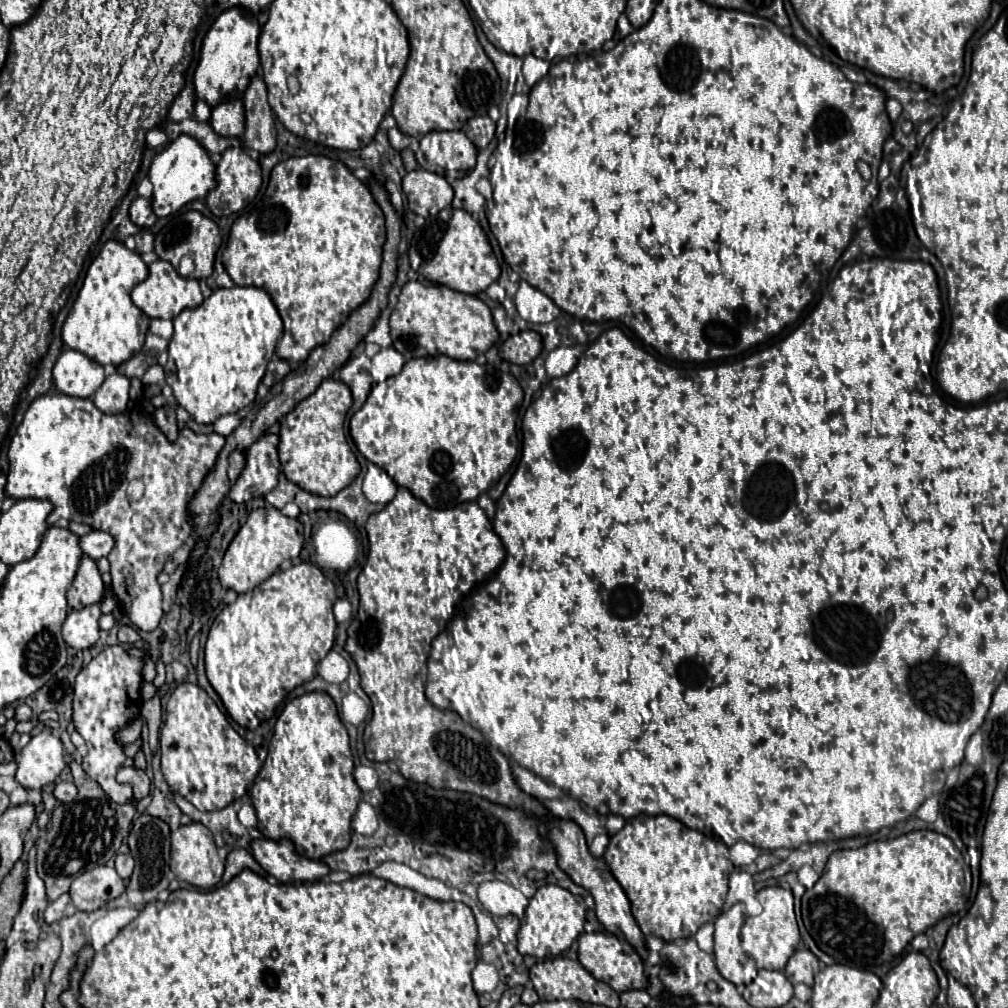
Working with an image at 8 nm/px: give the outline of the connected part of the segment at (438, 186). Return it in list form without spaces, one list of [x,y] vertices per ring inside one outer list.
[[[424,168],[412,170],[402,180],[402,190],[408,196],[408,208],[420,216],[434,216],[452,204],[454,190],[440,174]]]

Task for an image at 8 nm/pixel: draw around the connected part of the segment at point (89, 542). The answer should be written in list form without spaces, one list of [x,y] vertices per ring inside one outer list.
[[[92,530],[90,534],[80,538],[80,548],[86,556],[90,556],[92,560],[98,560],[98,558],[110,554],[110,550],[114,548],[114,538],[110,538],[110,534],[106,534],[106,532]]]

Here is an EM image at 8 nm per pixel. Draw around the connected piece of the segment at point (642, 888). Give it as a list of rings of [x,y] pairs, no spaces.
[[[642,814],[628,820],[618,834],[610,836],[604,860],[624,888],[640,930],[664,942],[680,938],[680,924],[682,938],[690,938],[702,924],[720,916],[728,876],[734,869],[724,842],[708,838],[666,814]]]

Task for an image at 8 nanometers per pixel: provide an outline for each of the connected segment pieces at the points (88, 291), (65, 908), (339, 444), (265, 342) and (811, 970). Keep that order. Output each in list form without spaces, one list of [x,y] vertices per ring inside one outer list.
[[[108,240],[96,260],[90,264],[78,298],[62,326],[62,340],[68,348],[80,350],[94,362],[122,364],[134,350],[142,348],[144,336],[148,332],[150,318],[134,306],[130,292],[136,284],[148,278],[148,264],[136,250],[128,250],[124,242]]]
[[[62,894],[56,902],[48,904],[48,908],[44,912],[44,920],[46,920],[46,924],[54,924],[54,922],[60,922],[66,916],[72,916],[74,912],[76,912],[76,908],[70,902],[70,896]]]
[[[334,378],[324,380],[314,394],[304,398],[280,422],[280,464],[290,482],[318,496],[334,496],[360,472],[358,460],[344,436],[344,418],[352,406],[350,388]]]
[[[232,286],[232,288],[216,288],[212,292],[210,298],[206,298],[200,306],[196,308],[186,308],[182,310],[176,318],[174,318],[174,336],[170,338],[170,346],[168,346],[168,358],[172,362],[172,366],[164,366],[164,372],[166,372],[166,384],[172,388],[174,392],[174,398],[176,402],[198,422],[198,424],[212,424],[216,422],[220,416],[224,414],[236,414],[238,410],[242,410],[244,406],[250,406],[254,400],[256,400],[256,388],[266,372],[266,366],[274,354],[274,348],[276,348],[276,342],[278,338],[282,336],[282,320],[280,320],[280,314],[272,302],[272,298],[268,296],[266,290],[262,288],[256,288],[256,286]]]
[[[800,948],[790,956],[790,962],[786,964],[786,978],[792,984],[800,984],[804,982],[806,986],[814,984],[814,974],[820,970],[820,962],[818,958],[808,950],[808,948]]]

